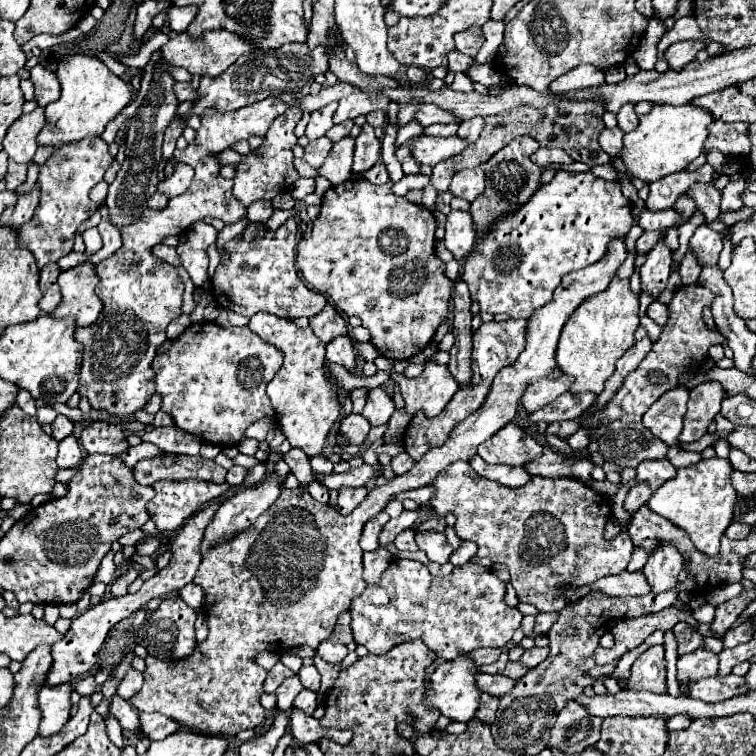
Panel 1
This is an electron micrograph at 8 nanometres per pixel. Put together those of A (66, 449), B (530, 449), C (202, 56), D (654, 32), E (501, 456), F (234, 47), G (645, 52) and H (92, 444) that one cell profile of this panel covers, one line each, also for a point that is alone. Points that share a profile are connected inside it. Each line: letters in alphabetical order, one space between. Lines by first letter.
A
B E
C F
D G
H

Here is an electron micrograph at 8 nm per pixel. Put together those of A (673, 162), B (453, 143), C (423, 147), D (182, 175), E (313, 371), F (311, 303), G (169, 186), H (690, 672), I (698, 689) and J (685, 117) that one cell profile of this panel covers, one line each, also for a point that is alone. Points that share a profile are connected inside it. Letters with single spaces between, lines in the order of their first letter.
A J
B C
D G
E
F
H
I

